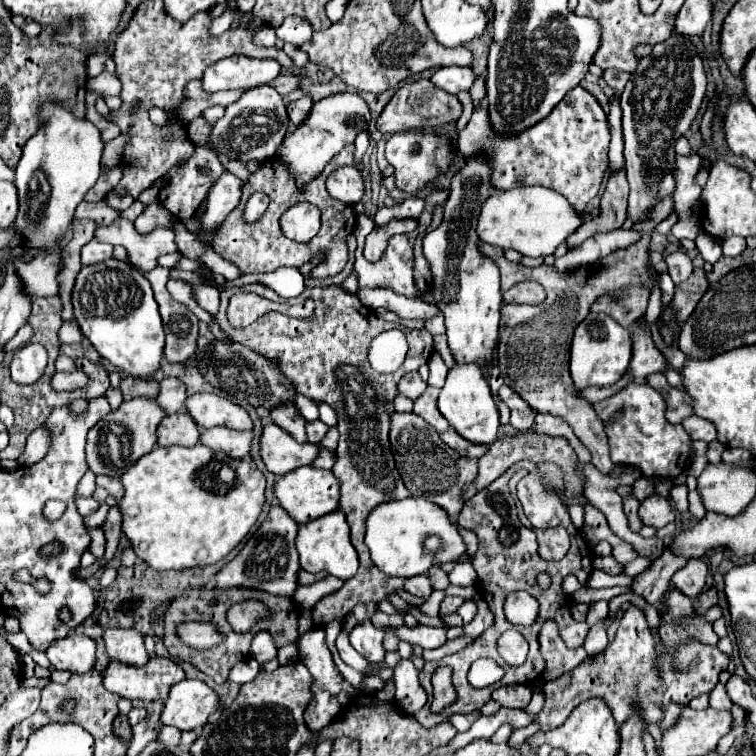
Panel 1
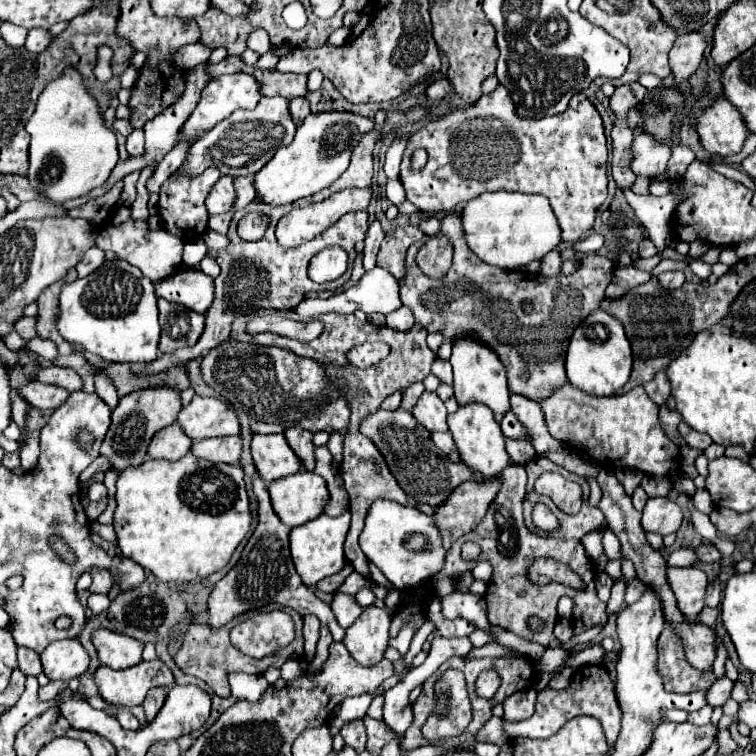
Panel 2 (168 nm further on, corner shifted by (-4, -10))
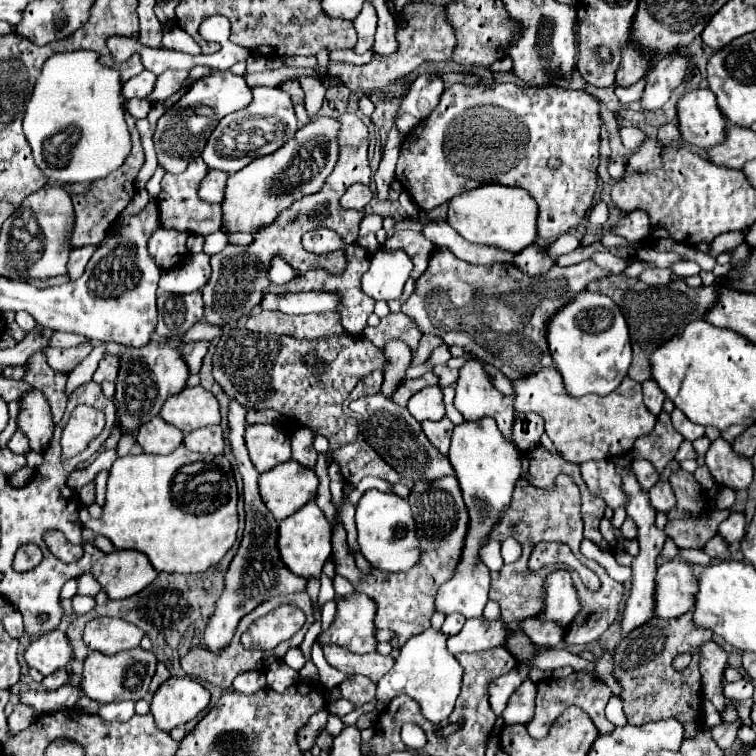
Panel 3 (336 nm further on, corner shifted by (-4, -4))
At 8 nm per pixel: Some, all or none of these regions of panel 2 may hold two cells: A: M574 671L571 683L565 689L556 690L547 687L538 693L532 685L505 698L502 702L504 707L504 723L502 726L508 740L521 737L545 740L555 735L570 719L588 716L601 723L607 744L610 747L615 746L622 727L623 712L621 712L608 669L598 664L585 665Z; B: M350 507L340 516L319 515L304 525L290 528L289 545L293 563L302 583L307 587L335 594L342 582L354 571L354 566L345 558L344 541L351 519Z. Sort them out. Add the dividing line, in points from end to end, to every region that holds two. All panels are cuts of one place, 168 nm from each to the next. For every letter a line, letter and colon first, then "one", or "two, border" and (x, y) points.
A: two, border (538, 693), (534, 711), (530, 716), (518, 722), (504, 721)
B: two, border (345, 558), (343, 565), (338, 571), (328, 577), (324, 577), (315, 587)

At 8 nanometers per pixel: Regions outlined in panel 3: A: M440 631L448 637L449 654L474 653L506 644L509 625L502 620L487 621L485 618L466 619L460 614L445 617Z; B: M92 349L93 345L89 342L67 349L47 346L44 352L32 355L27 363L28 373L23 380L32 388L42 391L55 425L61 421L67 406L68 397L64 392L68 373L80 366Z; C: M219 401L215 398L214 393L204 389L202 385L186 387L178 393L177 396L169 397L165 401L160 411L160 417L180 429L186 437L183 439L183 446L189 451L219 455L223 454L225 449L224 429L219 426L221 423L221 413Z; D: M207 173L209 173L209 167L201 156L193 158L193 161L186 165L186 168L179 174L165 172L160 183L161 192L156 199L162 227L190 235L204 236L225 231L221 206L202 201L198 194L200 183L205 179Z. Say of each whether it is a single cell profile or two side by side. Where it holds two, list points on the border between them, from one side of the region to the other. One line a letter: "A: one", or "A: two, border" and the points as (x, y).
A: two, border (466, 619), (460, 630), (448, 638)
B: two, border (44, 352), (45, 360), (49, 365), (67, 374)
C: two, border (218, 425), (201, 426), (186, 434)
D: one

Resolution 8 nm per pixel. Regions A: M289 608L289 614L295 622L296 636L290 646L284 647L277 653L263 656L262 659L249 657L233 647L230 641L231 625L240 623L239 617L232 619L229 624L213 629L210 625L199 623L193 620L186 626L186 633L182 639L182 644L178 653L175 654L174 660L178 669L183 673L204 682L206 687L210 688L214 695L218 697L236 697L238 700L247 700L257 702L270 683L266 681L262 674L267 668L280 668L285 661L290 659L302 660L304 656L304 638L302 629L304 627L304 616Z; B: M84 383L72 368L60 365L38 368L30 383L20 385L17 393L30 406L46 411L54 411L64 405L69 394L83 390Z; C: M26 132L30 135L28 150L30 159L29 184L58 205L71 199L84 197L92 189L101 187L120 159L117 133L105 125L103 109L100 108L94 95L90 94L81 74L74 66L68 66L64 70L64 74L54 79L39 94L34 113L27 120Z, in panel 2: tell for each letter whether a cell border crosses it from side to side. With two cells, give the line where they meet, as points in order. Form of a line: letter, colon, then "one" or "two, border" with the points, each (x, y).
A: two, border (261, 674), (233, 672), (227, 678), (230, 694)
B: two, border (33, 379), (58, 385), (69, 393)
C: one

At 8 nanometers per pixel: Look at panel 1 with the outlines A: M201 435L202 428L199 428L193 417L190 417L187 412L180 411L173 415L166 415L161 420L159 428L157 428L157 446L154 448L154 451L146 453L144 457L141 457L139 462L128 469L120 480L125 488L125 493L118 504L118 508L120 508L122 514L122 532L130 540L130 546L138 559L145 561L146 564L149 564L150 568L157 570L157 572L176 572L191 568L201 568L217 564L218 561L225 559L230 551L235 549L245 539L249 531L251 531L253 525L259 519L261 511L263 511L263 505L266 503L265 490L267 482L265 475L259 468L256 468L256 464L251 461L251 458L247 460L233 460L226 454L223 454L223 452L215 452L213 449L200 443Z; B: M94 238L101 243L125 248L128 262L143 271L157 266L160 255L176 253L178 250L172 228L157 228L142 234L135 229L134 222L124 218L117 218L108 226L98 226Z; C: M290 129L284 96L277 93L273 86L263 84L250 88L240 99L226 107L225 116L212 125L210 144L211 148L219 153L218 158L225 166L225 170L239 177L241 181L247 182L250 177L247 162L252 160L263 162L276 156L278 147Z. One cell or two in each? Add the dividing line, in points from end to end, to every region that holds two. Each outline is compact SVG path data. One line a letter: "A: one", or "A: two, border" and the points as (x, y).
A: two, border (199, 443), (197, 442), (193, 446), (157, 446)
B: one
C: two, border (219, 153), (241, 160), (245, 164)

